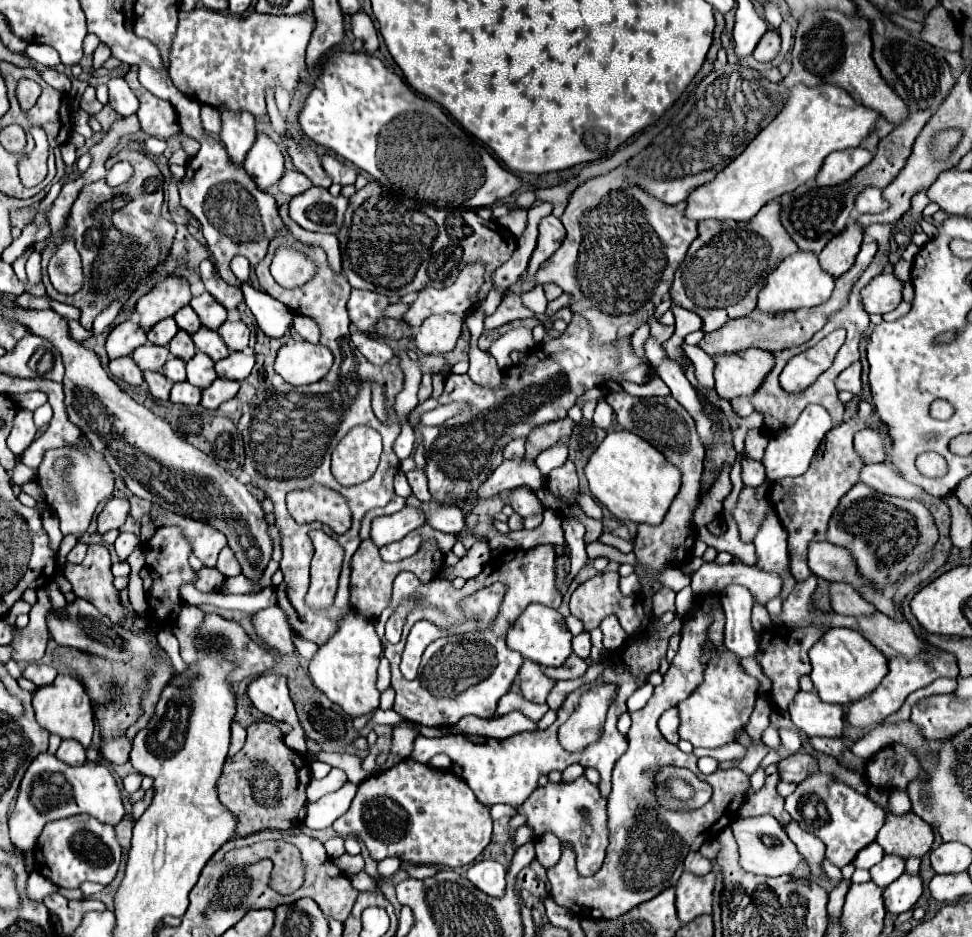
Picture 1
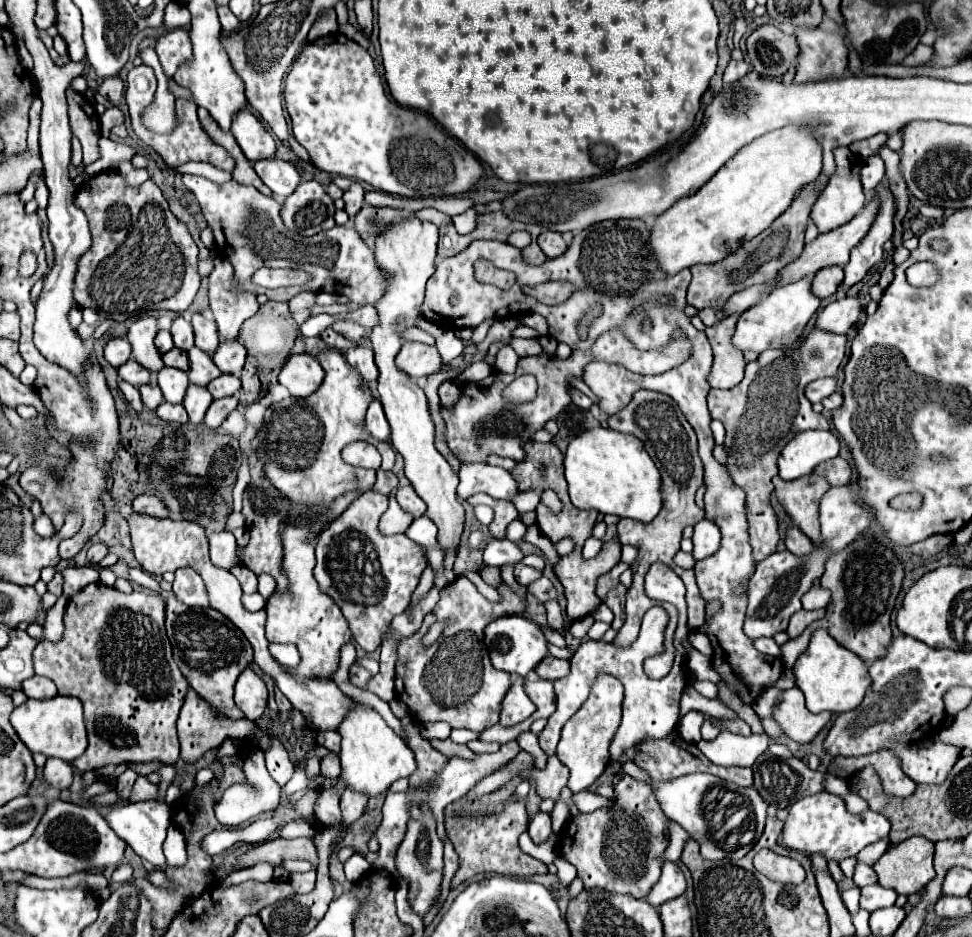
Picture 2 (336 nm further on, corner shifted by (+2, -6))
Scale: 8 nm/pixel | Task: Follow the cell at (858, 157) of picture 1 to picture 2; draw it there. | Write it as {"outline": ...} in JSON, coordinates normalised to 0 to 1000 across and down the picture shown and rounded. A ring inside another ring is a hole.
{"outline":[[[872,157],[858,159],[858,170],[860,170],[860,185],[856,187],[856,191],[852,193],[852,197],[844,206],[844,210],[837,217],[835,227],[833,227],[833,232],[840,238],[844,249],[850,249],[858,242],[864,242],[864,240],[872,238],[891,219],[891,212],[889,212],[889,206],[887,206],[887,195],[885,195],[887,170],[883,165],[879,165]]]}

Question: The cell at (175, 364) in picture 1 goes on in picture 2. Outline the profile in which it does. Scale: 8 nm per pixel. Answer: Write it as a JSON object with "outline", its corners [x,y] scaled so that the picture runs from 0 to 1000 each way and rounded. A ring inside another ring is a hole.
{"outline":[[[167,392],[163,396],[163,411],[173,430],[187,430],[193,409],[193,398],[189,396],[183,396],[179,392]]]}

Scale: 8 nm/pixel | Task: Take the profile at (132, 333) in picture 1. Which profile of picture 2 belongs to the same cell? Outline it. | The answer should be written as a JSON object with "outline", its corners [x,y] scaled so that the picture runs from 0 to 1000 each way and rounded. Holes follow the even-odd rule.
{"outline":[[[113,362],[107,370],[107,383],[115,390],[115,392],[123,392],[128,390],[136,379],[136,370],[130,362]]]}

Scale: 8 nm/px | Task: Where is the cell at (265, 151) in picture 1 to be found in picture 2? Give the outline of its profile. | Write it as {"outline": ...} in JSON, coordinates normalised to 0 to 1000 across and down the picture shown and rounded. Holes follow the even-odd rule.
{"outline":[[[255,116],[245,121],[243,127],[239,129],[239,144],[243,146],[247,159],[251,161],[257,174],[284,165],[282,146],[270,136],[265,125],[261,125]]]}

